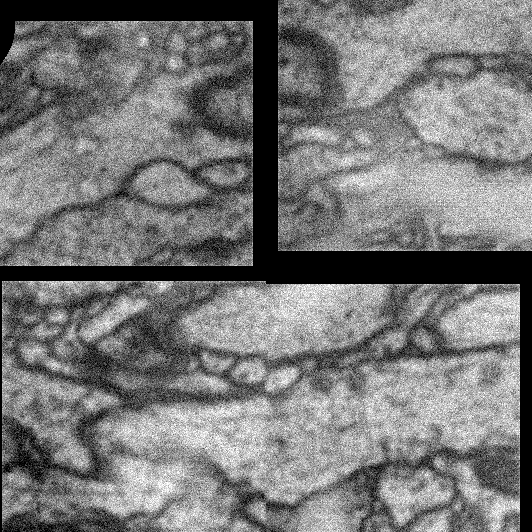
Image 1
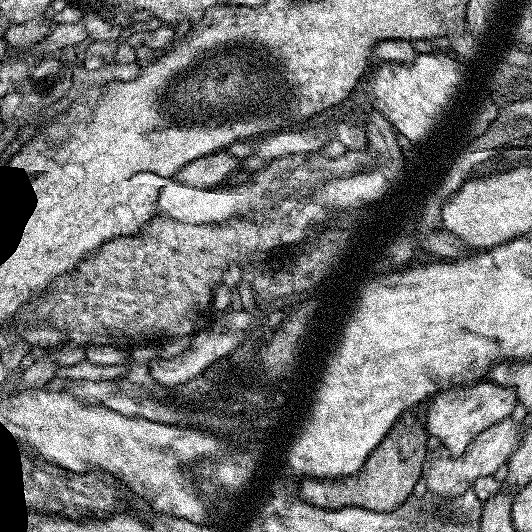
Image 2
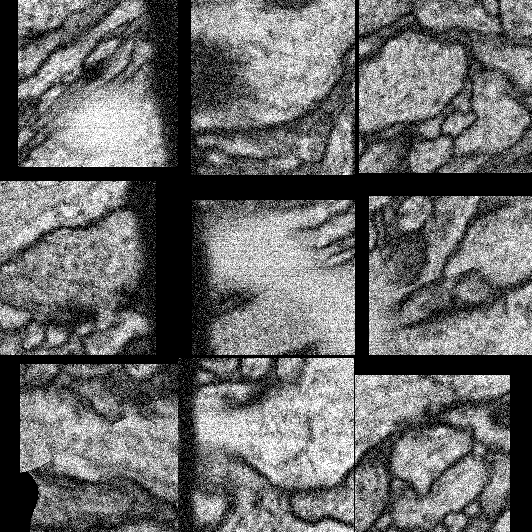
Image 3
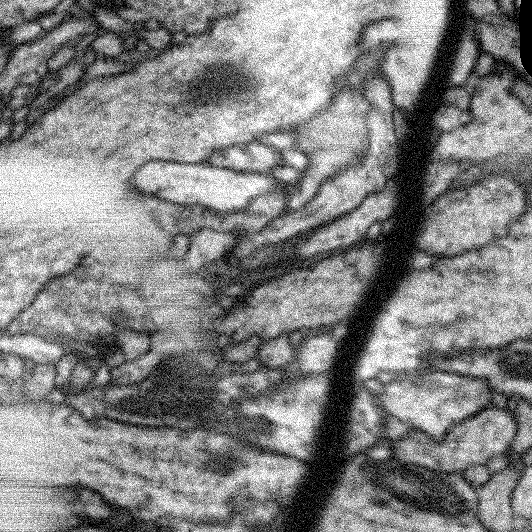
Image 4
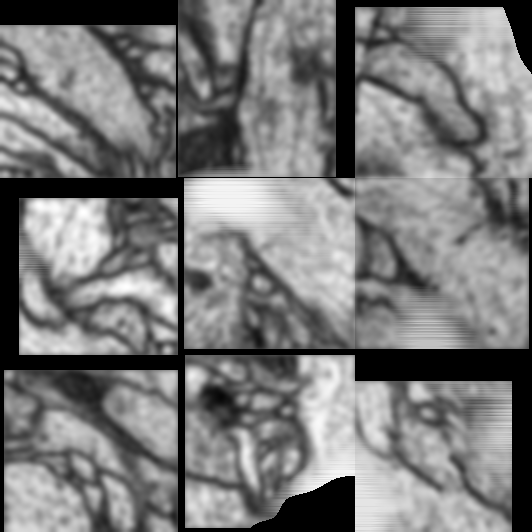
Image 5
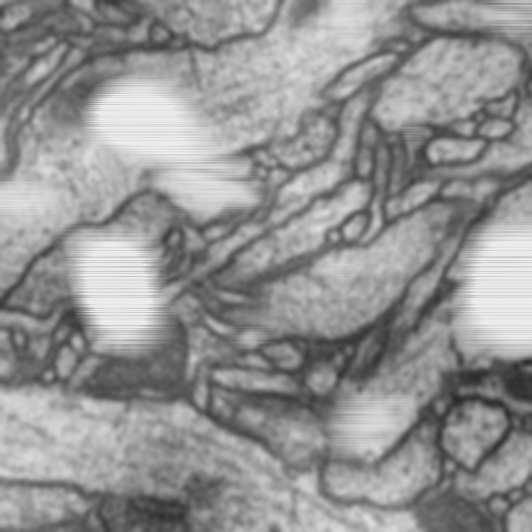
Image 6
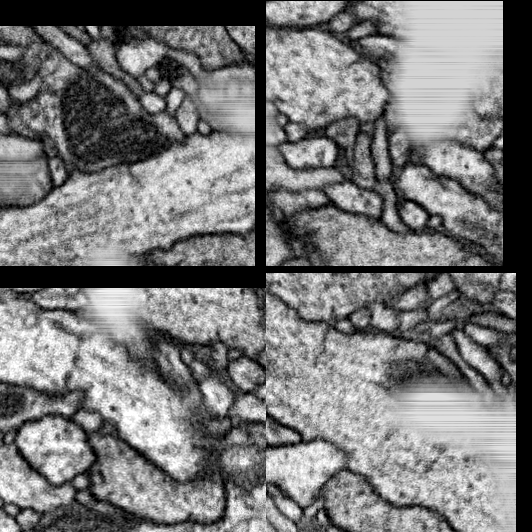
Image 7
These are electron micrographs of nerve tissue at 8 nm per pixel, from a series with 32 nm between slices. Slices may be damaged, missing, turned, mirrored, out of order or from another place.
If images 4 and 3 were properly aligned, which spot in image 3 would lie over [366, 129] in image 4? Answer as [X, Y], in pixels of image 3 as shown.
[322, 146]

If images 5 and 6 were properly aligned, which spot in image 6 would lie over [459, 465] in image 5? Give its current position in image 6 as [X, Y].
[101, 226]

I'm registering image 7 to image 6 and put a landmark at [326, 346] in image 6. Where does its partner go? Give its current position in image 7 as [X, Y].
[206, 352]

